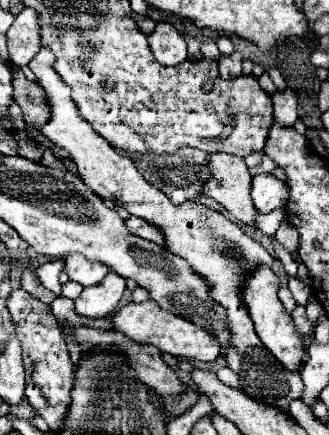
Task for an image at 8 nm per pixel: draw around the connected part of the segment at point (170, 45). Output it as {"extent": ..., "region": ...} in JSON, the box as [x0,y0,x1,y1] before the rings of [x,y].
{"extent":[147,21,187,65],"region":[[[159,21],[147,35],[147,41],[153,57],[161,65],[179,65],[187,59],[187,41],[169,21]]]}

